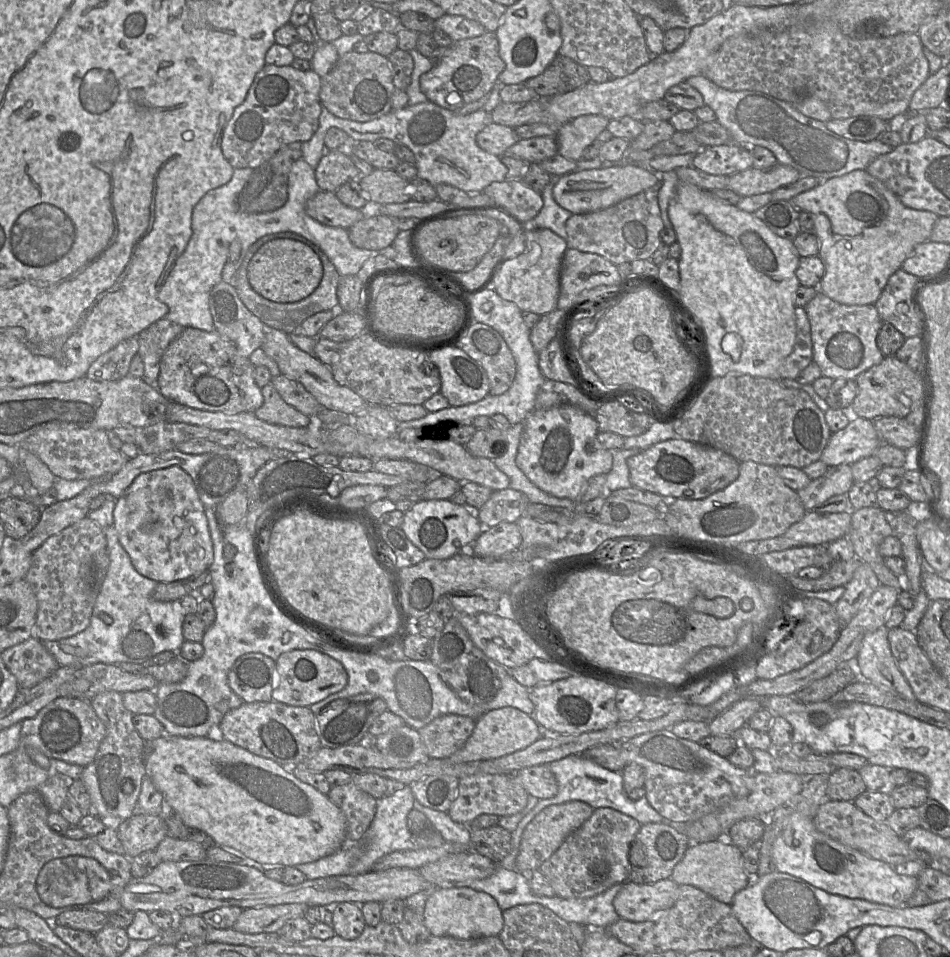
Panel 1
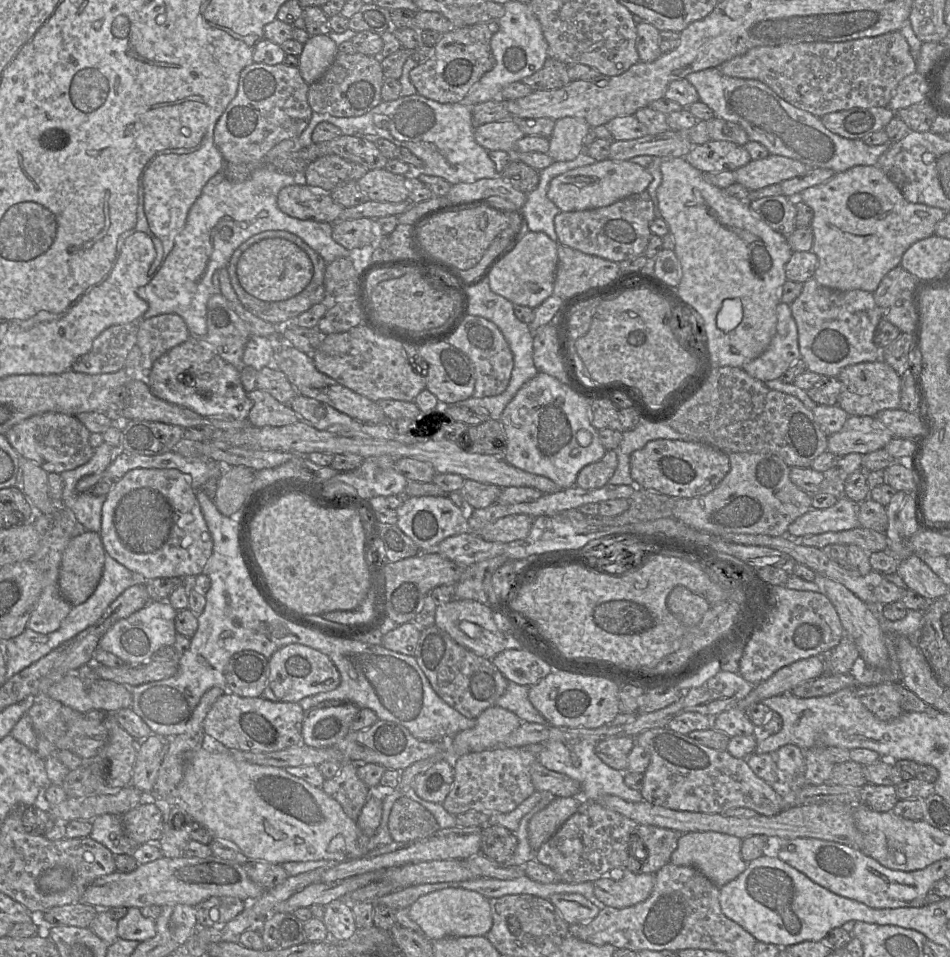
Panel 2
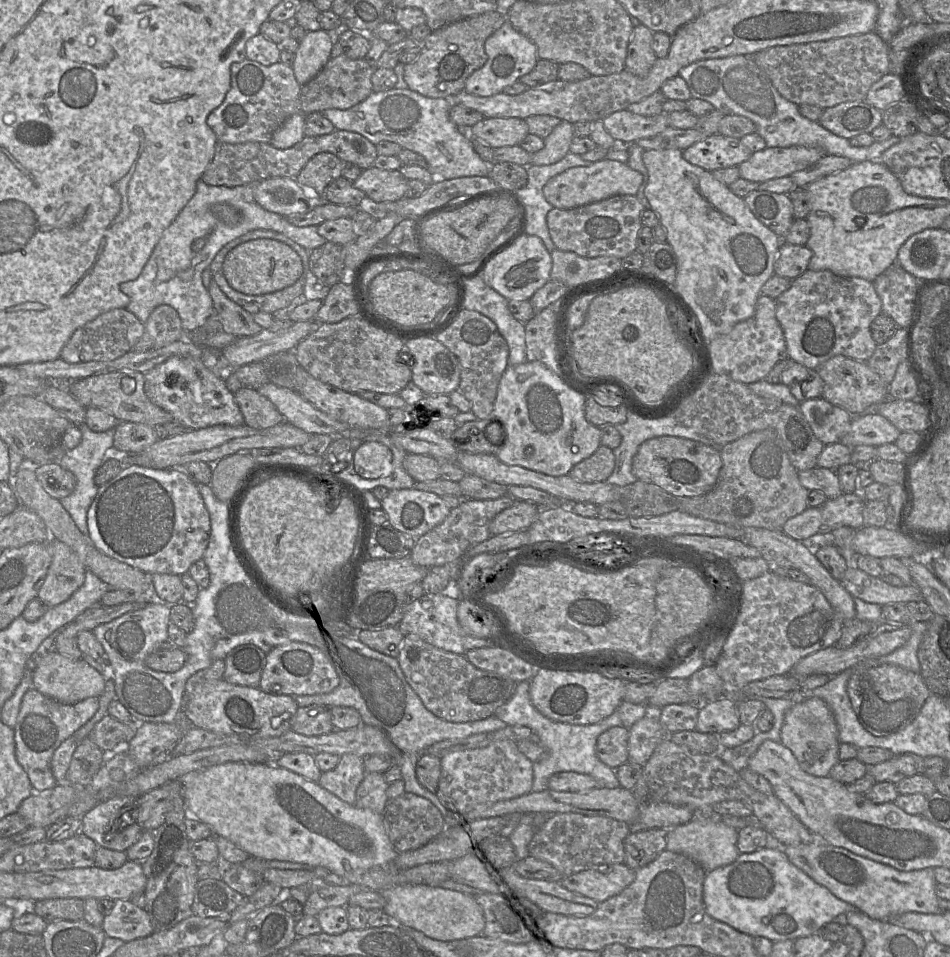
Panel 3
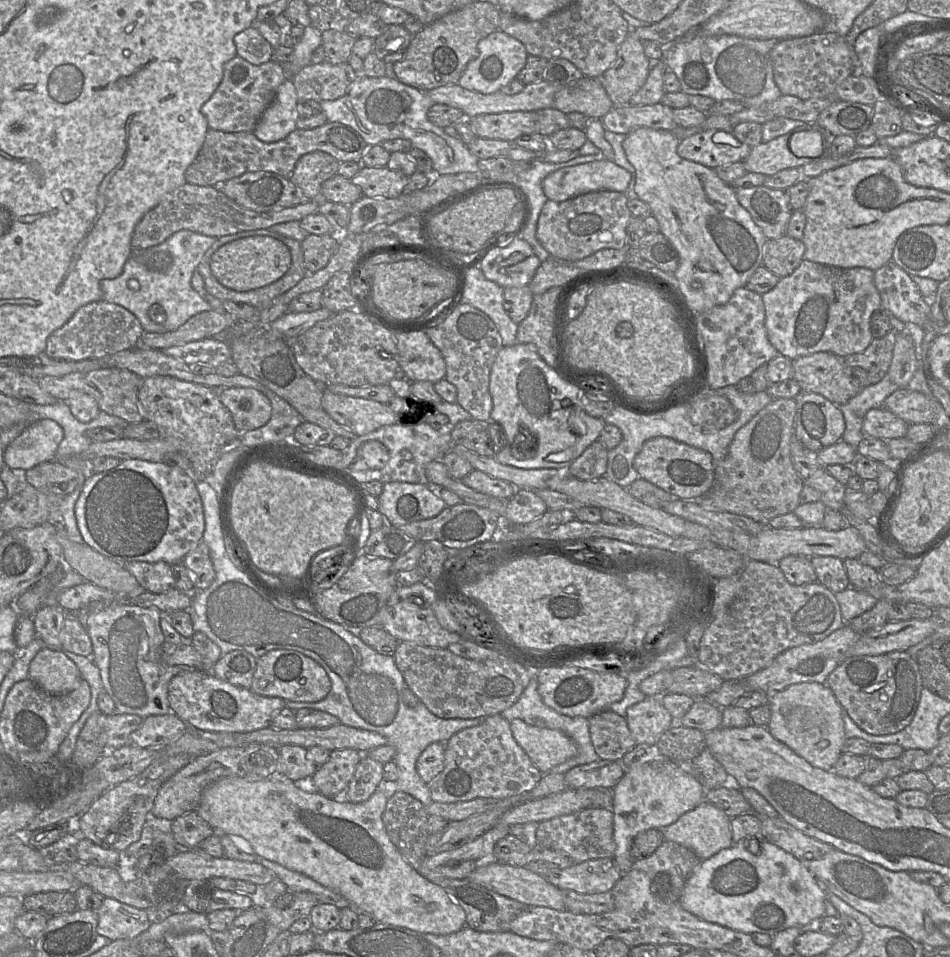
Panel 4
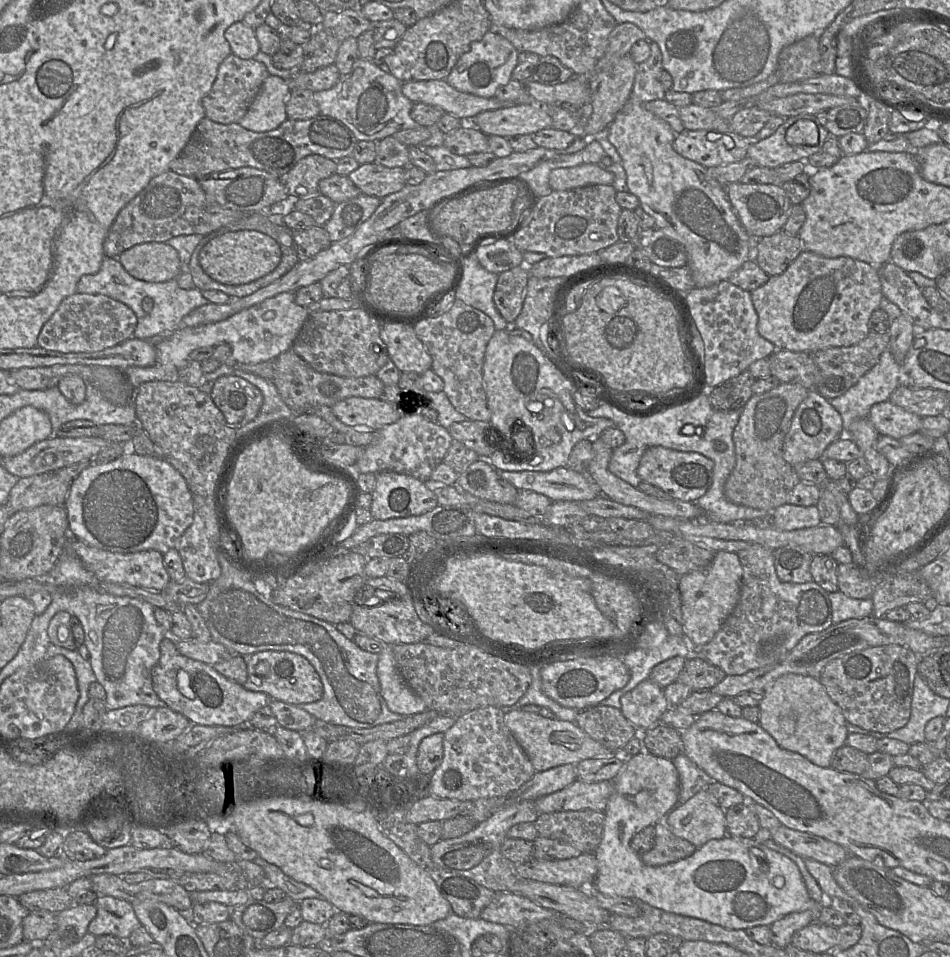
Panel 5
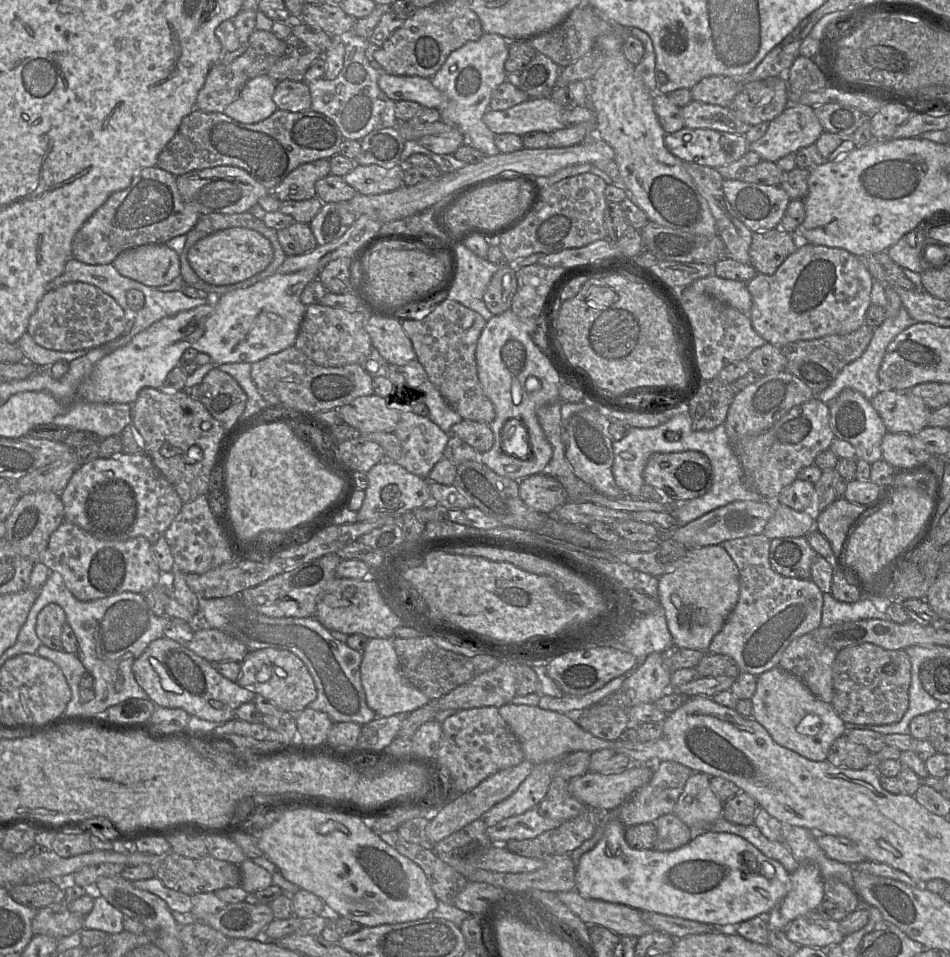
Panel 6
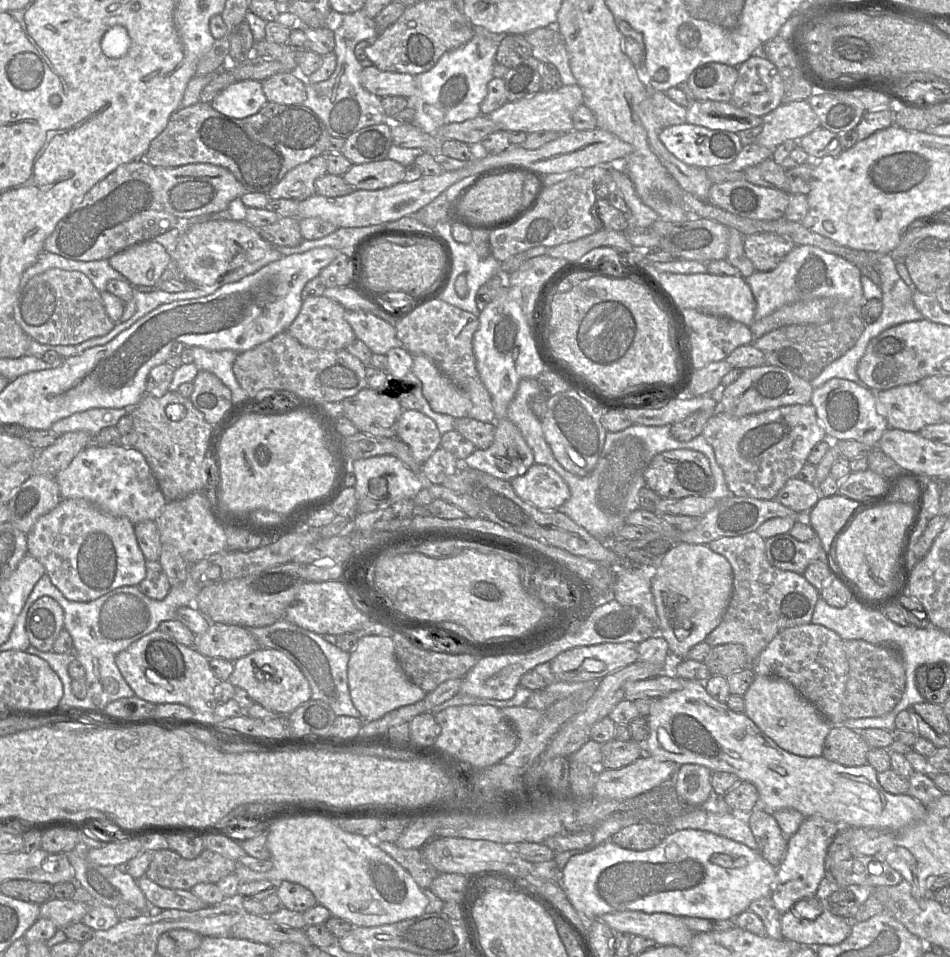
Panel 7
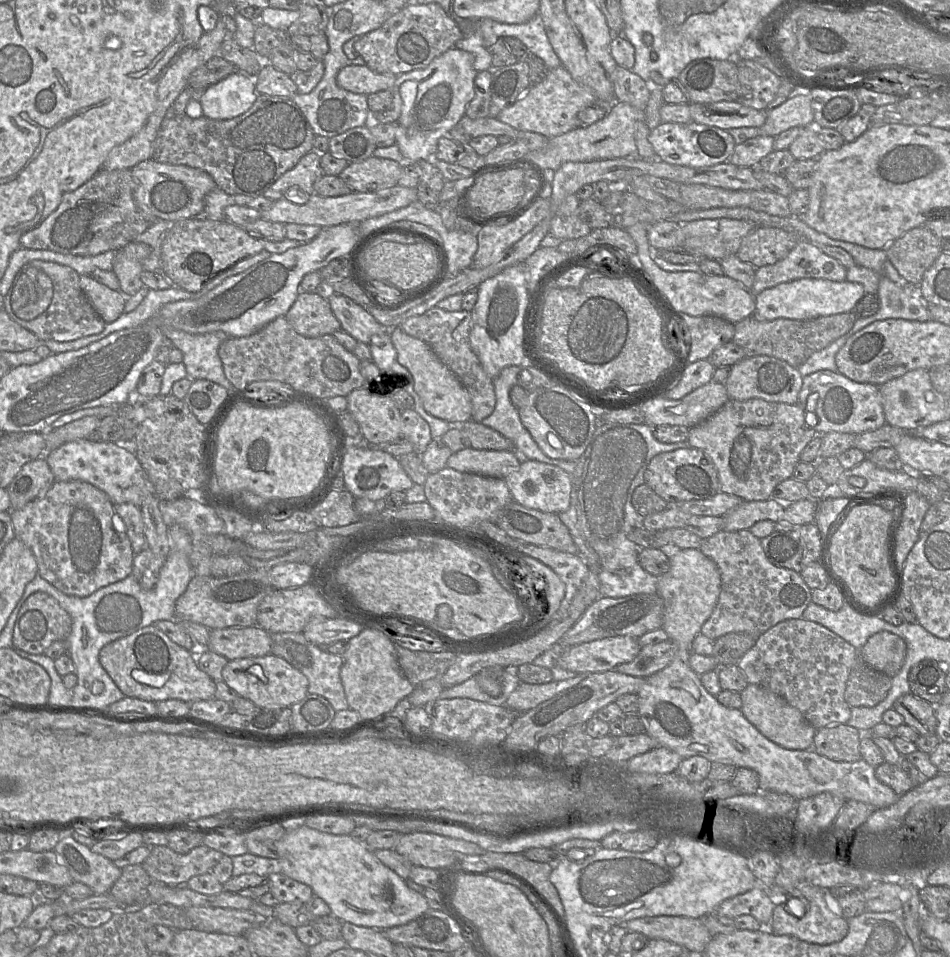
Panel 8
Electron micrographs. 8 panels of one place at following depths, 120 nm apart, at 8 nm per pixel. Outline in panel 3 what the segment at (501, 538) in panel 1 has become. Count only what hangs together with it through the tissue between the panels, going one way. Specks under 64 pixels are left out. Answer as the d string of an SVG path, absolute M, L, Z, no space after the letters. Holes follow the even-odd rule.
M515 500L514 504L497 514L489 525L491 536L527 530L536 519L540 508L527 501Z

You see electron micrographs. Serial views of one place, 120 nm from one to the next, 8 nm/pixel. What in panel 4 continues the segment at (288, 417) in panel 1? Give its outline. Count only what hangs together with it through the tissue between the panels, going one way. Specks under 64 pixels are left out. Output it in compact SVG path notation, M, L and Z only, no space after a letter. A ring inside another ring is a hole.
M228 387L219 395L219 399L231 413L240 432L260 428L271 418L269 399L254 388Z

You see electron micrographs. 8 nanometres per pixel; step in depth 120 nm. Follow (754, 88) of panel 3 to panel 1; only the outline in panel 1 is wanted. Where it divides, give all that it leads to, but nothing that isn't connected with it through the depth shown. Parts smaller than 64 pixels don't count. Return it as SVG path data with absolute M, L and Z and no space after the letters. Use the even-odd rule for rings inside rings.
M705 75L692 76L686 82L701 93L704 103L715 112L716 120L730 133L733 143L745 147L759 145L768 148L778 163L792 166L801 177L818 178L821 184L854 170L866 170L877 156L895 148L878 139L864 142L837 135L822 121L799 112L792 103L763 92L731 91L716 85Z

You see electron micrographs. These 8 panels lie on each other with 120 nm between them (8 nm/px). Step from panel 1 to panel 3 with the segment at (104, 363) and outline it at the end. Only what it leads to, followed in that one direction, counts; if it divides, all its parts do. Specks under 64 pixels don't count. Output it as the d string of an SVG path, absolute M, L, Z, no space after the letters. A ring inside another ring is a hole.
M126 308L112 309L75 330L59 358L69 363L111 361L132 350L144 332L144 324L132 312Z

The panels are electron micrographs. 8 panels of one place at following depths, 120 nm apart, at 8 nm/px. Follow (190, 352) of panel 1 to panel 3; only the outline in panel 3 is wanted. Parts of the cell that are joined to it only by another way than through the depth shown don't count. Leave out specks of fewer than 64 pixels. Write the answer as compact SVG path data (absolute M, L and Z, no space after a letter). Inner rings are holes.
M171 357L144 373L144 378L144 392L148 399L170 413L174 421L182 424L188 430L198 430L215 425L244 425L243 414L235 401L234 393L226 387L224 376L215 375L199 358Z

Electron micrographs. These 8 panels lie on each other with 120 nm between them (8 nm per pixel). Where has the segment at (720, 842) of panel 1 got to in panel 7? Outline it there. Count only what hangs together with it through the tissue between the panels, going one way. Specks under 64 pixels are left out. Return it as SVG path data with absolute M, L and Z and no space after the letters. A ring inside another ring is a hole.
M699 764L680 765L673 775L674 789L688 806L703 806L713 799L712 771Z

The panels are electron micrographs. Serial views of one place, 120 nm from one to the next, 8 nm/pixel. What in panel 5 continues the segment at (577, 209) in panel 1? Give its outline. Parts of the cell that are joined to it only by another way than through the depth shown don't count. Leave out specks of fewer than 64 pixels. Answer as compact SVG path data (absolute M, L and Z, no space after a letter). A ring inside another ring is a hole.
M580 164L554 169L549 175L549 185L554 191L571 190L589 185L612 185L614 174L598 164Z

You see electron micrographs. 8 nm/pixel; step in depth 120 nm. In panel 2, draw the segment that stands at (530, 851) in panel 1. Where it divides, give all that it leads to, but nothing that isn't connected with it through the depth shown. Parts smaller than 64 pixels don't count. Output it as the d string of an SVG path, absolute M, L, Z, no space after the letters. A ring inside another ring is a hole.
M580 797L555 798L539 811L528 824L529 844L536 852L579 808Z

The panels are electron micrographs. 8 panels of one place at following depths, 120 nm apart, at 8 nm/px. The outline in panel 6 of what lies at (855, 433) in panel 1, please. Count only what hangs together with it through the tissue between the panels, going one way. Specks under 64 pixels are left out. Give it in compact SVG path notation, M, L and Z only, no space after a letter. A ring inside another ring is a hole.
M884 389L871 404L881 417L887 432L915 435L928 426L932 409L909 391Z

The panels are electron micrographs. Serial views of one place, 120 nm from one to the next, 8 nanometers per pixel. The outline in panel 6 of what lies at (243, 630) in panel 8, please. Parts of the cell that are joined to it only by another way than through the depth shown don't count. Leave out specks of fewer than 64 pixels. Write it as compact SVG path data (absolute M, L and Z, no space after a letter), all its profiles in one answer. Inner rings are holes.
M210 627L197 629L193 639L185 646L210 663L241 663L249 653L249 650L242 642Z

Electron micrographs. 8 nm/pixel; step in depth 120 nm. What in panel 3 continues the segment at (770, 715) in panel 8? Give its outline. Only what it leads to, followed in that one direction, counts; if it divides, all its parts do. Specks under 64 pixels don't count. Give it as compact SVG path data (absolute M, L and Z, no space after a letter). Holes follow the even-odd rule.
M819 697L805 699L787 712L781 729L780 743L790 749L800 767L813 776L829 776L832 767L839 762L838 726L832 711Z

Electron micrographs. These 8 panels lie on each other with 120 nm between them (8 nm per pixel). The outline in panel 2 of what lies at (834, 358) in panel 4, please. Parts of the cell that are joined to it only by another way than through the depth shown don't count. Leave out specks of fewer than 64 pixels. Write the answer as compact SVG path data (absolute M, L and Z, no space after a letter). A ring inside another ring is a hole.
M881 359L846 366L837 377L842 385L837 405L849 416L875 417L882 410L900 407L901 376Z

